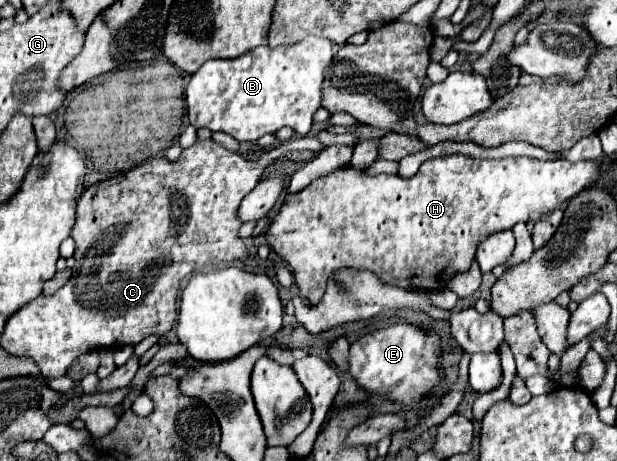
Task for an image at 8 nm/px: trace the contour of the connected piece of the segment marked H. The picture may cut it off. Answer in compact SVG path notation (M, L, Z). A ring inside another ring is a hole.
M438 157L422 163L418 173L410 179L404 179L396 173L368 175L366 171L346 165L332 171L328 177L314 179L300 193L288 195L266 231L266 241L290 265L296 285L310 305L320 303L330 273L342 267L372 271L382 283L402 289L440 291L456 273L470 269L476 257L476 245L480 245L480 241L492 233L512 229L516 223L528 223L546 217L564 201L586 189L598 177L598 173L600 165L594 161L538 161L530 157Z

